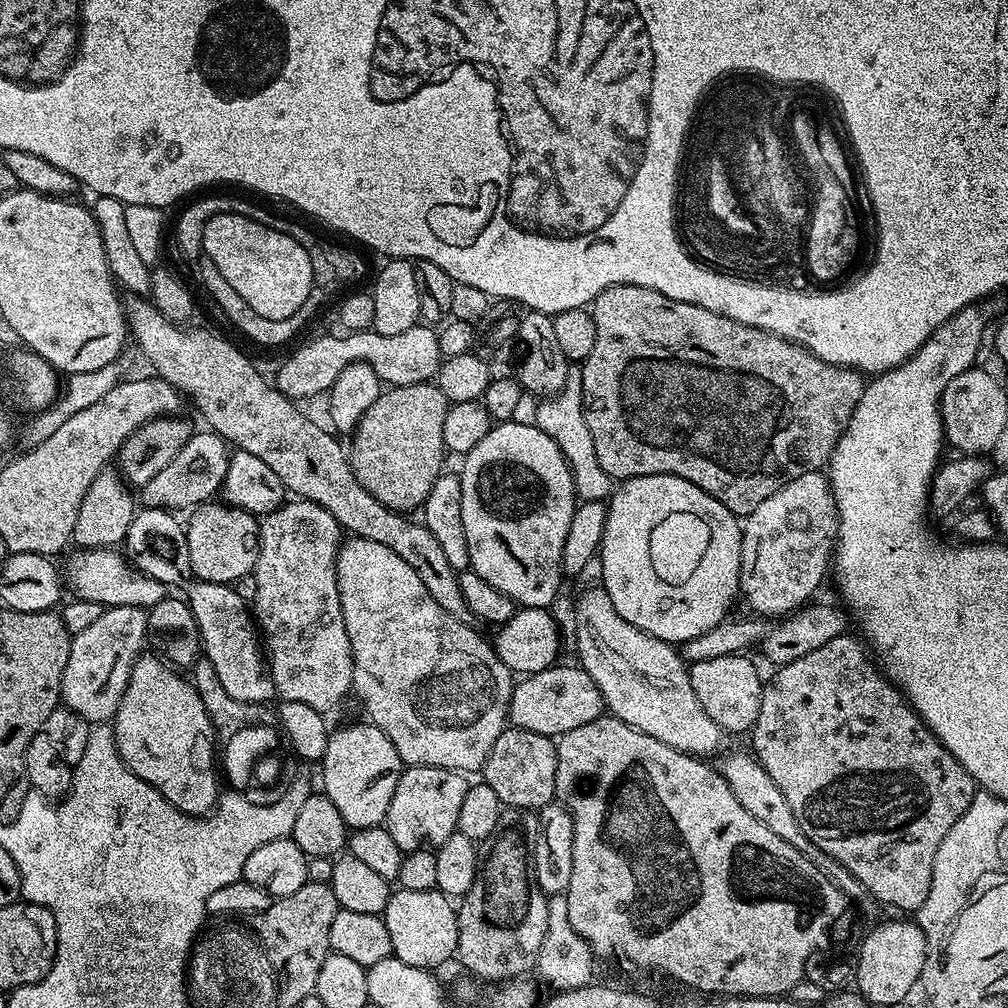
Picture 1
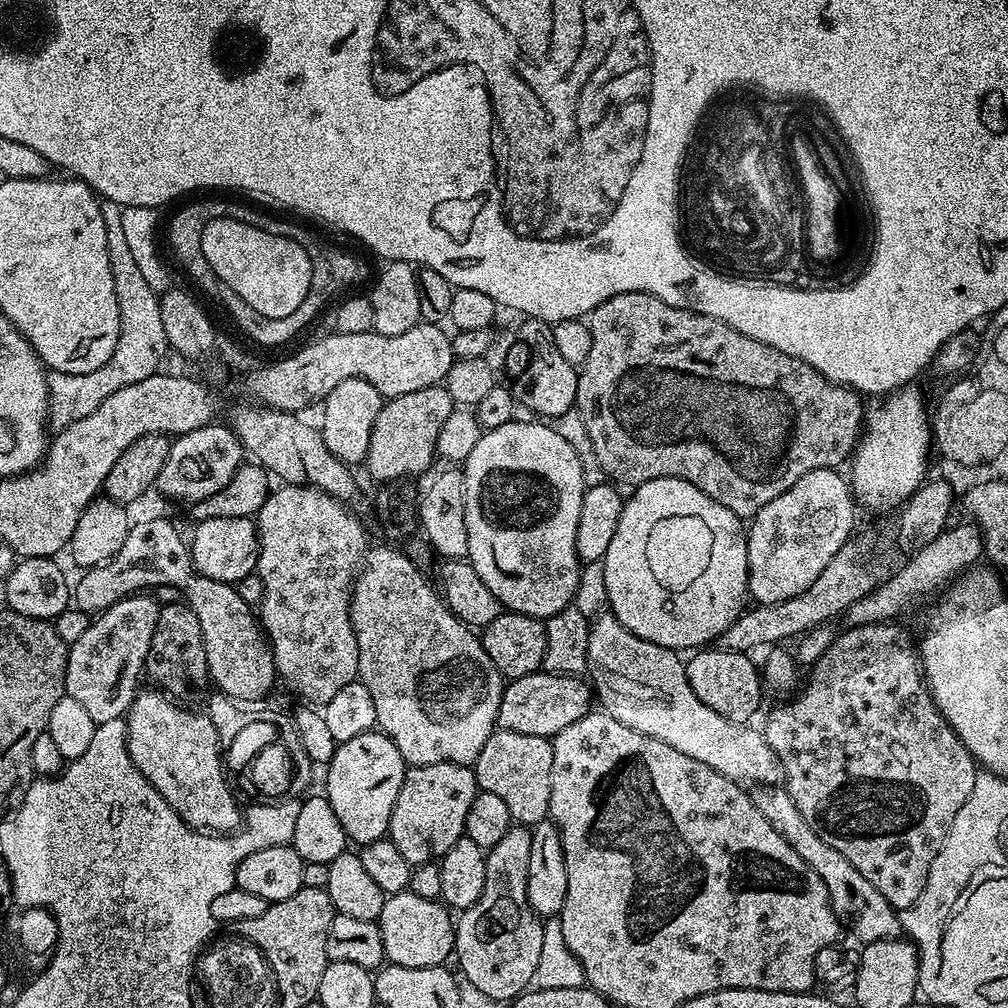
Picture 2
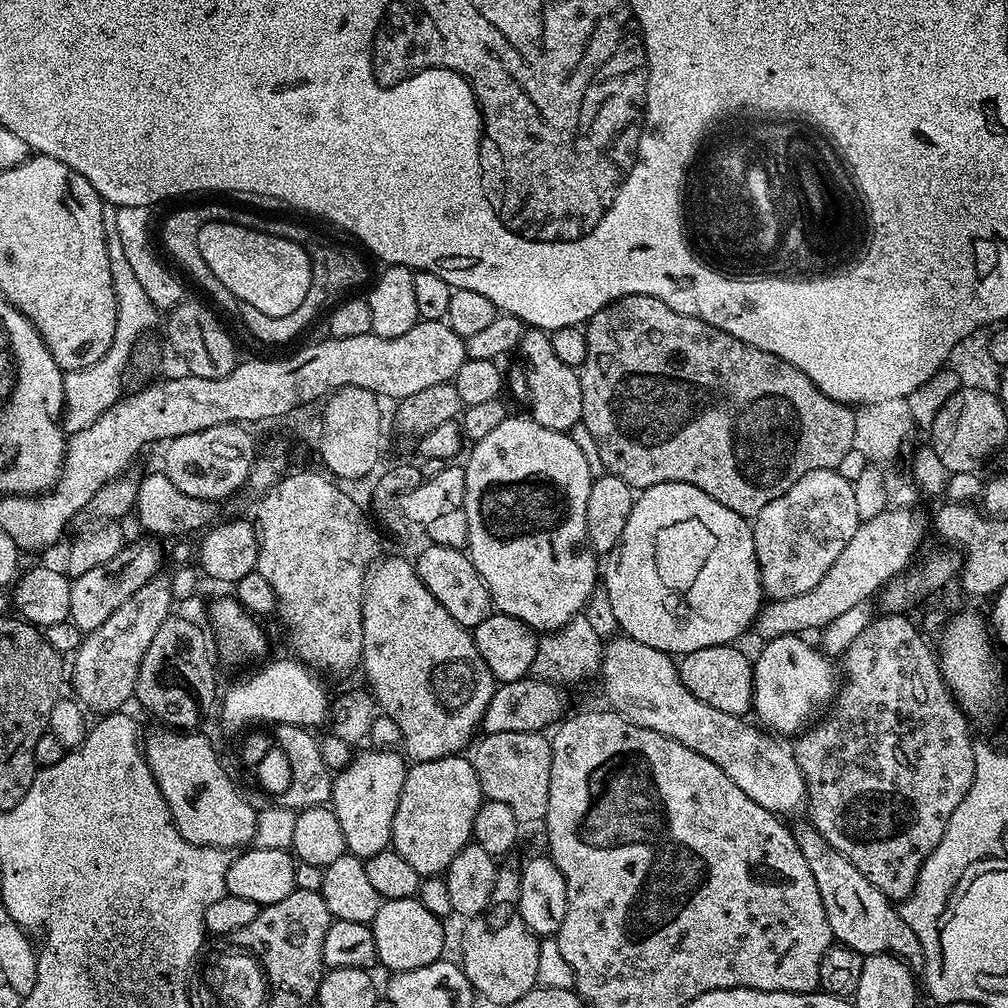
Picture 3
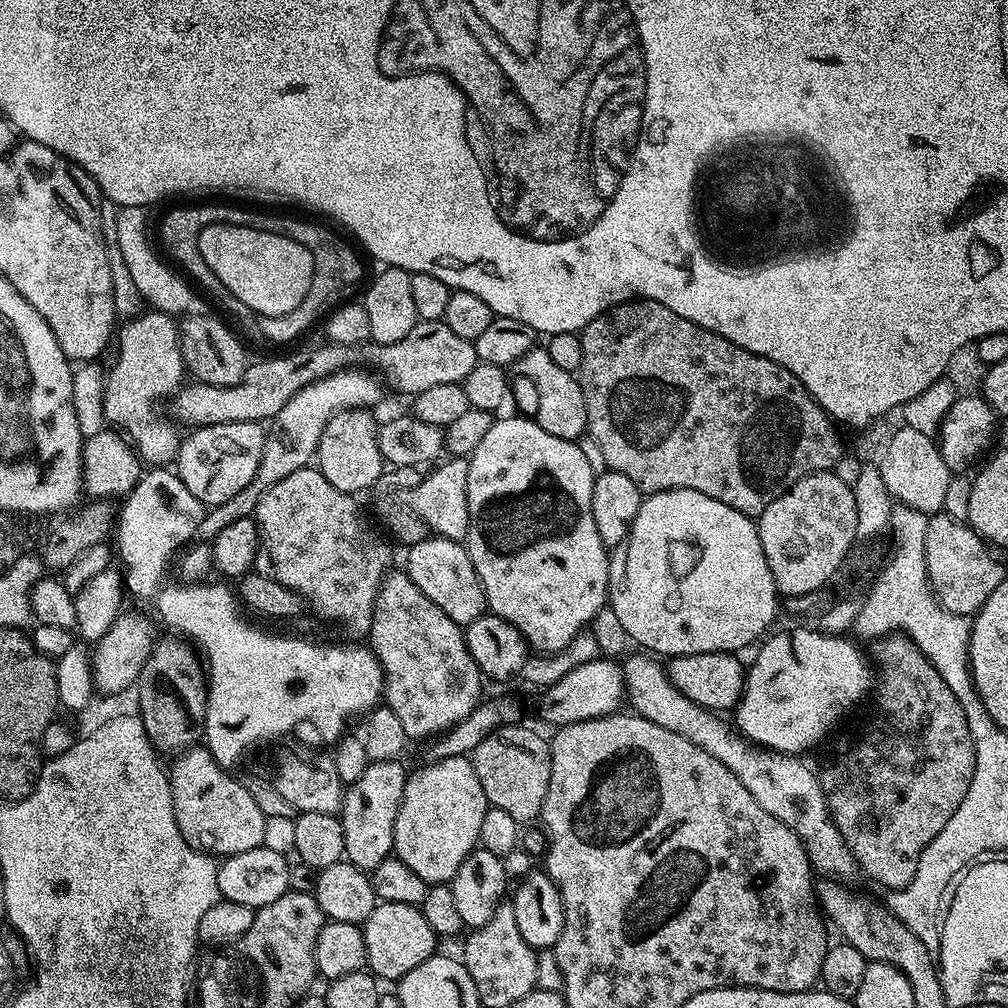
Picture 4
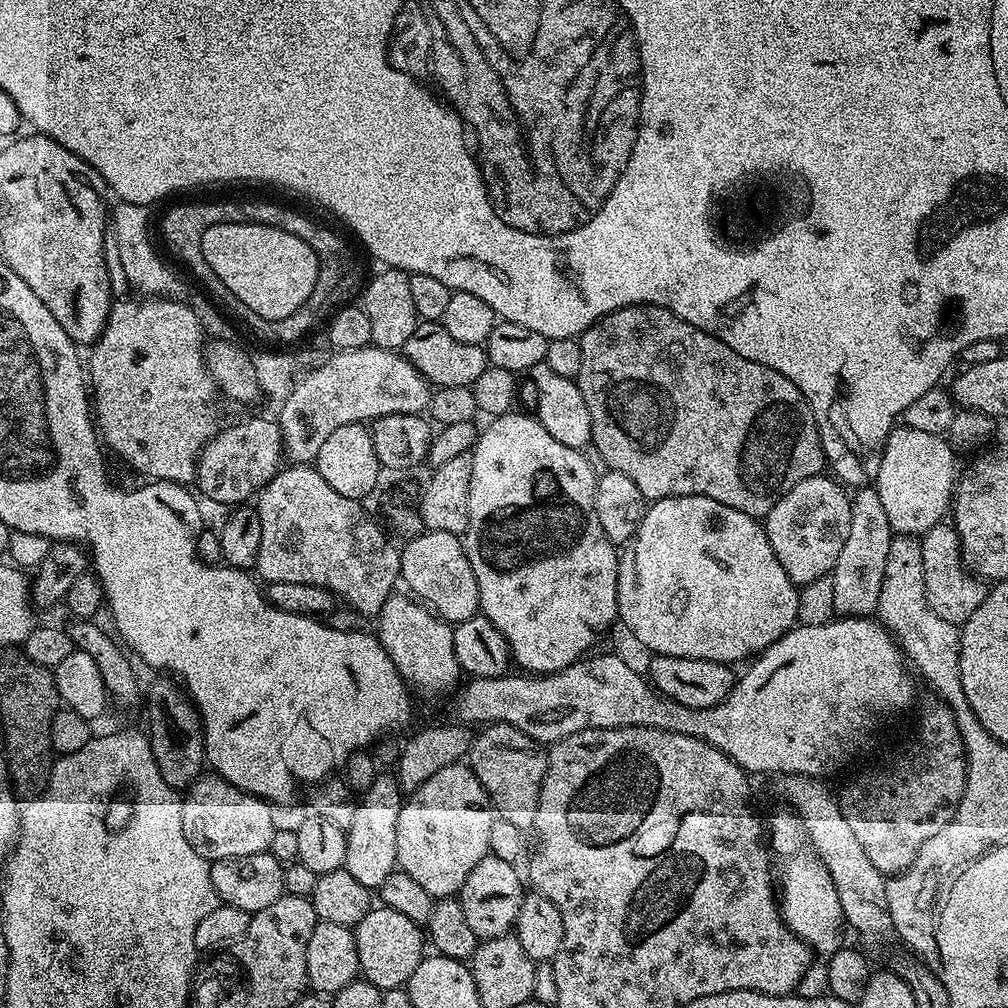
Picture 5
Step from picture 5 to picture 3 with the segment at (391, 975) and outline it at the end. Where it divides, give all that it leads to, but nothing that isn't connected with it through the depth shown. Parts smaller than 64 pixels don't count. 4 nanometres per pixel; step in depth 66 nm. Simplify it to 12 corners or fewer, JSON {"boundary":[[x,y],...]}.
{"boundary":[[419,898],[383,901],[370,925],[379,967],[445,955],[444,924]]}

